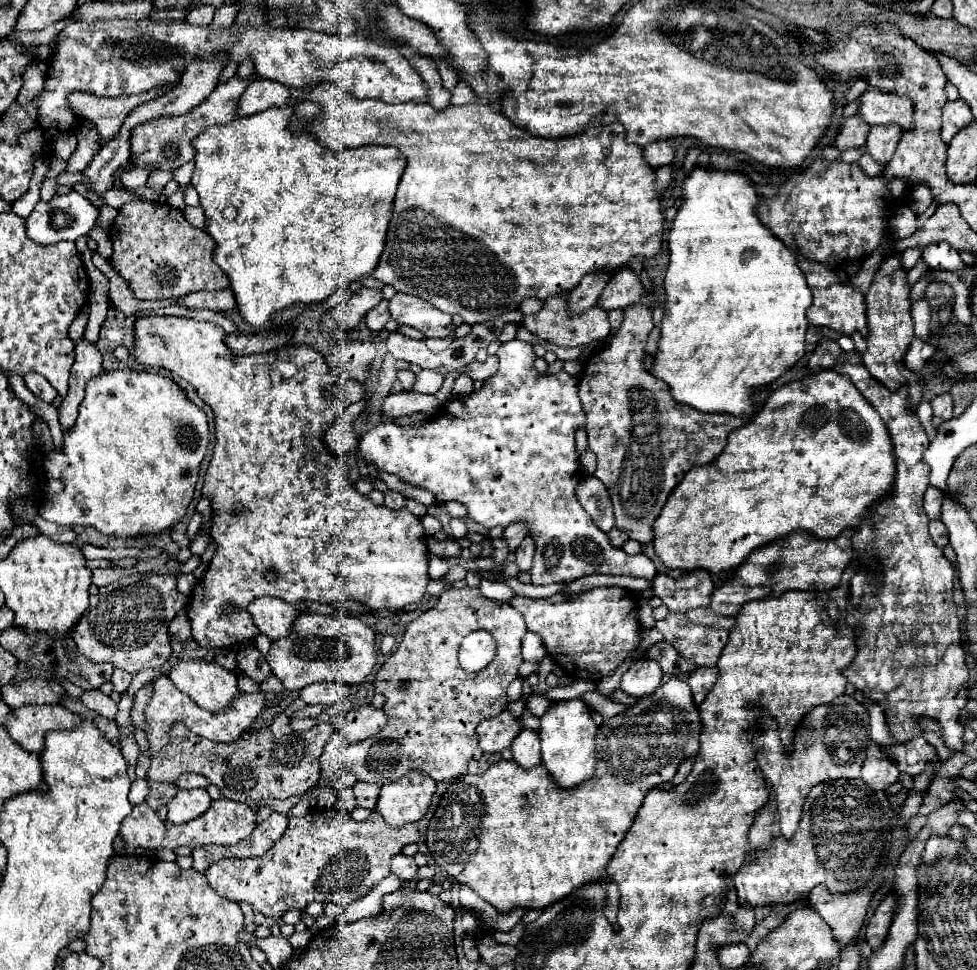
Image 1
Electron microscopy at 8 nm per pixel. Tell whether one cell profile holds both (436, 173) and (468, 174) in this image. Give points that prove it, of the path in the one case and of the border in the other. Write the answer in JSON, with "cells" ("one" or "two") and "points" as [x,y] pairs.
{"cells":"one","points":[[453,168]]}

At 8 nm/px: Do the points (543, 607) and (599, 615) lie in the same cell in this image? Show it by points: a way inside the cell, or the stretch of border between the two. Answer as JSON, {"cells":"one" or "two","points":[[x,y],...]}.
{"cells":"one","points":[[597,613]]}

